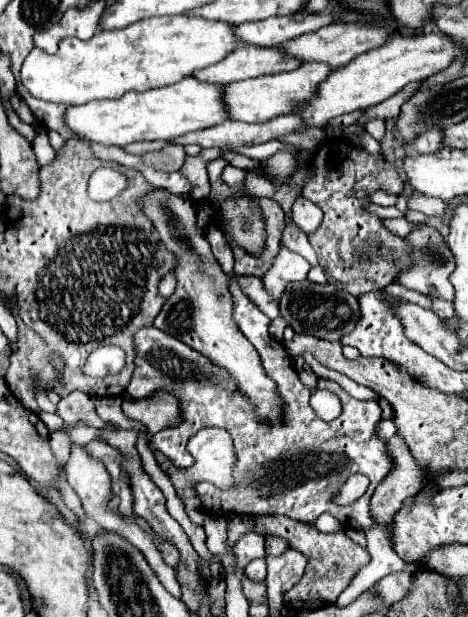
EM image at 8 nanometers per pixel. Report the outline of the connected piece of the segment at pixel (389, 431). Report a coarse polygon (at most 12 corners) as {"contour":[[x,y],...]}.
{"contour":[[380,420],[376,424],[376,436],[390,440],[396,434],[392,420]]}

